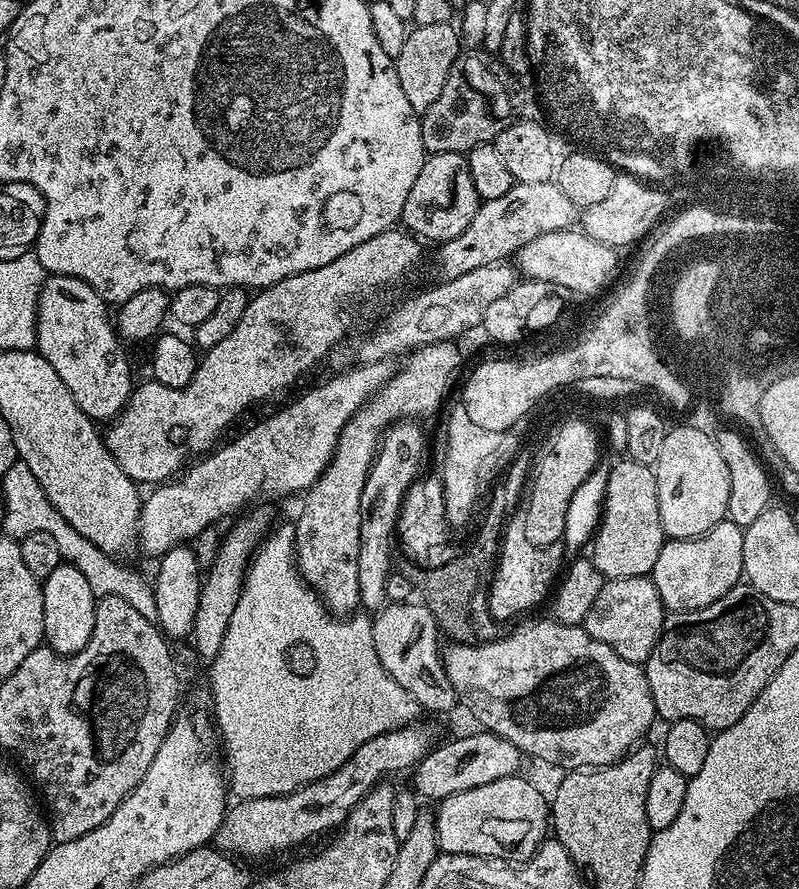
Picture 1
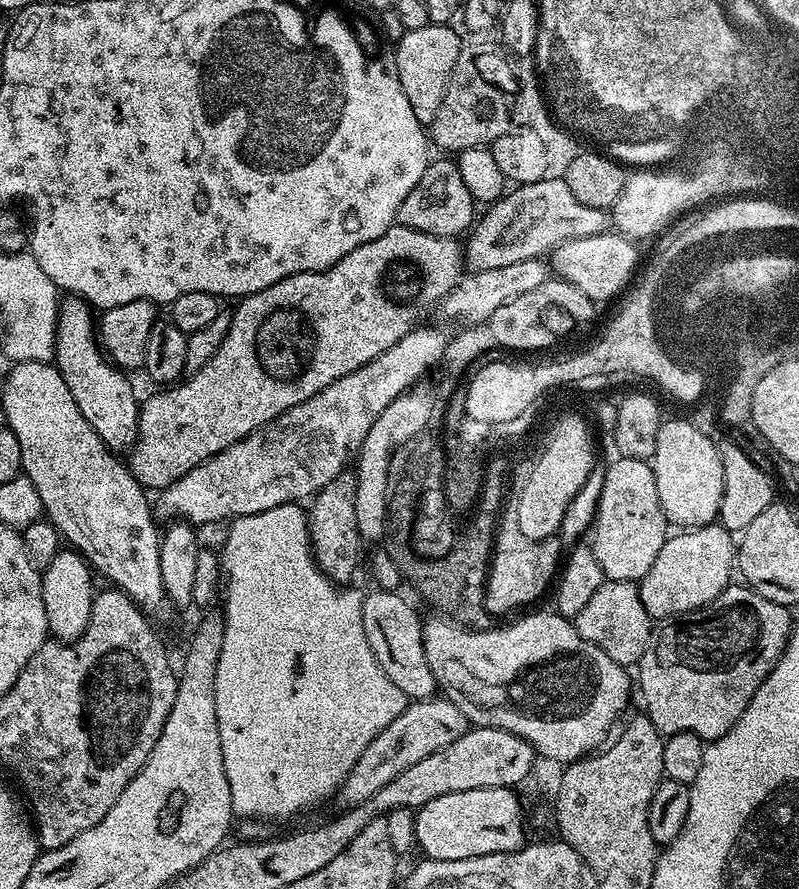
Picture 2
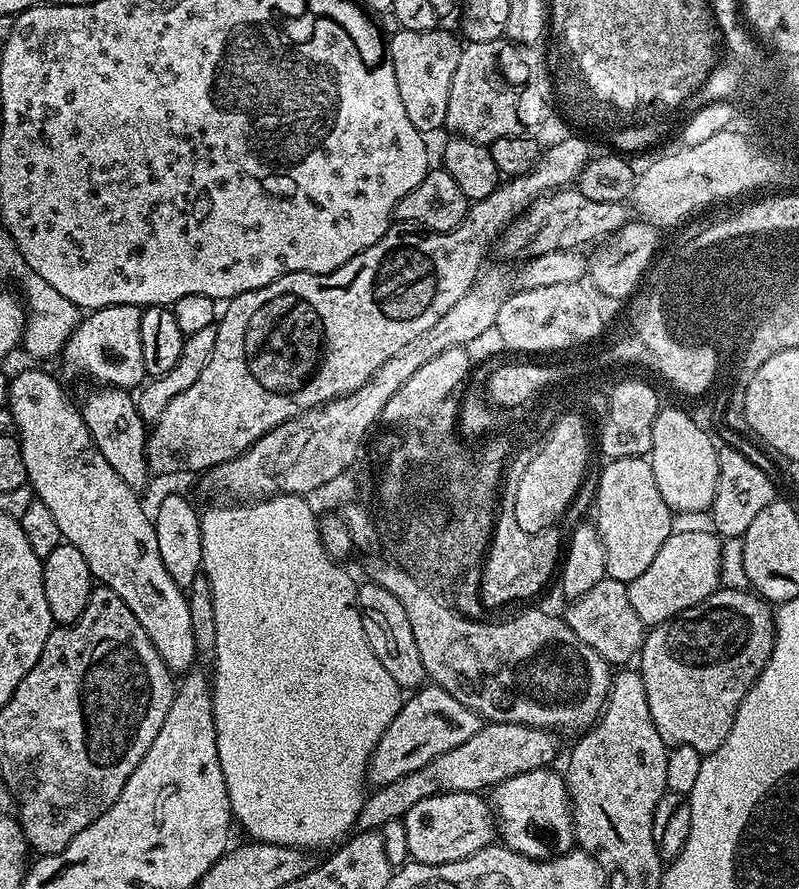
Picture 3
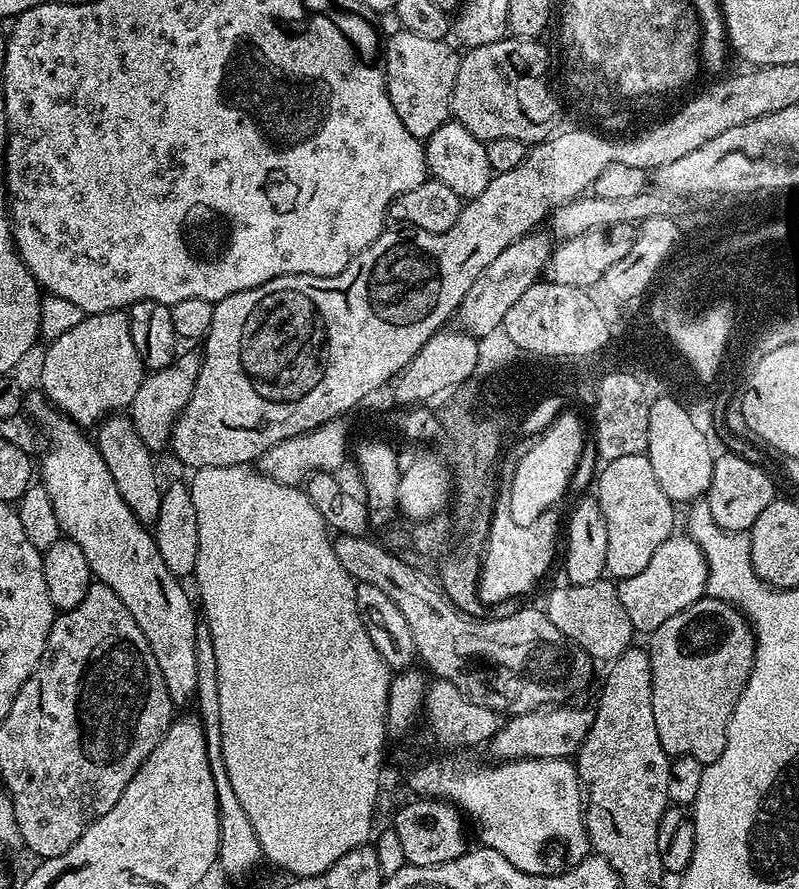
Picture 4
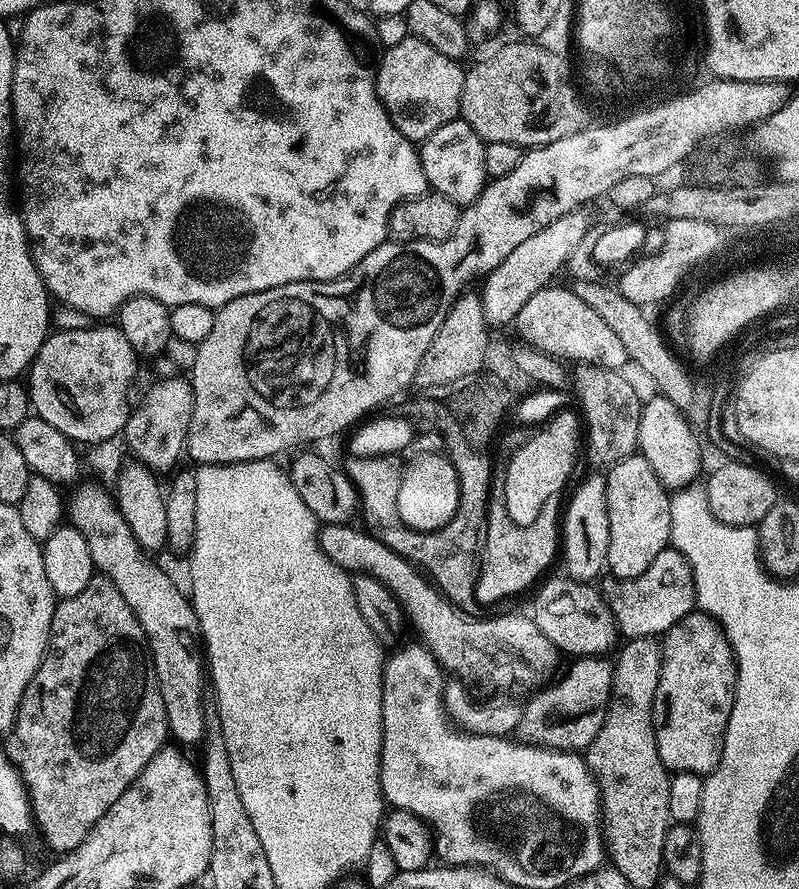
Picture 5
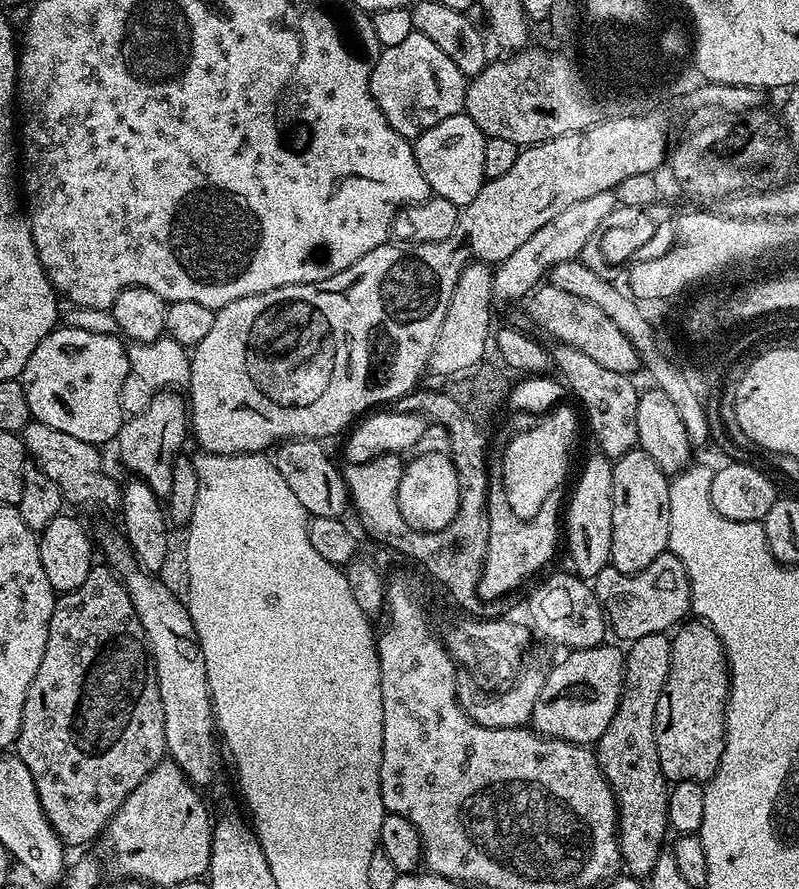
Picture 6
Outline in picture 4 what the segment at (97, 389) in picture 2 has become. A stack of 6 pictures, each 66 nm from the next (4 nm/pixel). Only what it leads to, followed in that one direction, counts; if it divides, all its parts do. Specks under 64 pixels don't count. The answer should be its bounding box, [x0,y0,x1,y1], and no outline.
[94,414,162,526]

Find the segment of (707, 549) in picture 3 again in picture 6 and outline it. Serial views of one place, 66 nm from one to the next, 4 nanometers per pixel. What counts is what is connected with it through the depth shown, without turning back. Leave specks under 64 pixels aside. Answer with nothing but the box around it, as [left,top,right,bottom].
[594,551,692,642]

